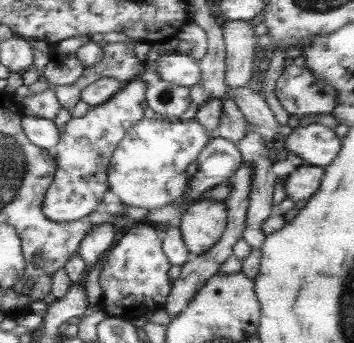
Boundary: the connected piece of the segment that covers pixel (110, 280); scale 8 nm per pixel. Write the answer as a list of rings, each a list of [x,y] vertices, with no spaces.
[[[144,221],[142,224],[139,224],[139,222],[134,223],[109,251],[100,272],[101,309],[106,310],[110,316],[120,316],[128,320],[141,321],[143,317],[156,312],[159,308],[164,308],[172,291],[172,285],[174,285],[174,281],[170,281],[170,275],[168,275],[172,265],[173,262],[169,260],[163,248],[163,238],[160,238],[153,224]]]

